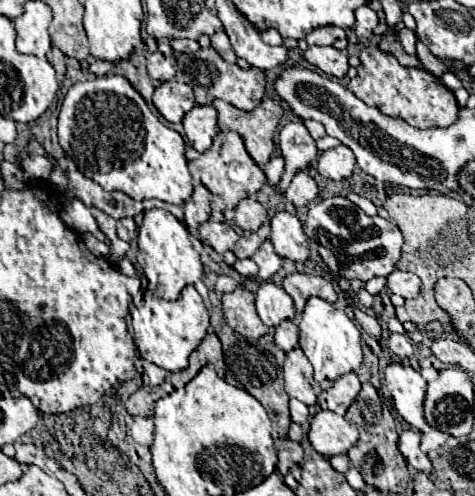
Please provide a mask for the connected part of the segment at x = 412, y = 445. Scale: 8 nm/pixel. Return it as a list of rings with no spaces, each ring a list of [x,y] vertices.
[[[412,429],[402,431],[402,435],[398,439],[398,449],[404,455],[406,463],[412,465],[414,469],[424,471],[424,473],[432,471],[430,459],[426,457],[426,453],[420,451],[420,433],[418,431],[412,431]]]

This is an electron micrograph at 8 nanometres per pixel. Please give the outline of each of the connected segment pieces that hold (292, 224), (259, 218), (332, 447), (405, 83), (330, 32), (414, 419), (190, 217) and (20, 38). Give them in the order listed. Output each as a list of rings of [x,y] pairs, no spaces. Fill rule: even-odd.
[[[280,211],[270,219],[270,225],[276,253],[280,257],[292,259],[294,263],[304,263],[310,255],[310,249],[308,249],[308,237],[304,235],[298,217],[290,215],[288,211]]]
[[[246,197],[238,203],[234,221],[244,231],[256,231],[264,221],[268,221],[268,215],[266,215],[266,209],[256,199]]]
[[[318,411],[312,417],[308,439],[318,453],[324,457],[334,457],[348,453],[348,449],[358,441],[358,429],[342,415],[332,411]]]
[[[366,47],[360,53],[360,61],[362,65],[358,67],[358,75],[348,83],[348,89],[366,105],[376,105],[382,113],[400,117],[418,129],[448,127],[456,121],[456,97],[432,73],[424,69],[402,67],[392,55],[380,53],[378,47]]]
[[[326,25],[326,27],[318,27],[312,33],[308,33],[306,41],[308,41],[308,45],[334,45],[334,41],[338,37],[344,37],[344,29]]]
[[[388,363],[384,369],[386,387],[392,393],[398,413],[418,431],[430,431],[424,421],[424,389],[426,381],[422,375],[404,363]]]
[[[204,185],[194,188],[191,199],[183,206],[184,221],[189,228],[198,229],[202,223],[209,220],[211,198],[211,192]]]
[[[28,1],[24,13],[14,19],[16,27],[16,49],[26,55],[44,57],[50,49],[48,25],[52,21],[52,11],[44,1]]]

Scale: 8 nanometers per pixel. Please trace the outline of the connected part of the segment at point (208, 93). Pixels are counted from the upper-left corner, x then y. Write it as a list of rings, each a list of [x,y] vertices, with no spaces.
[[[212,47],[200,49],[192,55],[178,55],[176,81],[190,85],[200,105],[210,105],[214,99],[222,99],[242,111],[252,111],[264,97],[264,71],[256,67],[244,71],[238,65],[230,65]]]

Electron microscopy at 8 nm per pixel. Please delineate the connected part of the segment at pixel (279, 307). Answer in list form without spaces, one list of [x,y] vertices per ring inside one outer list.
[[[272,281],[260,285],[256,293],[256,309],[268,327],[276,327],[286,319],[294,319],[296,315],[292,297],[282,289],[282,285],[276,285]]]

